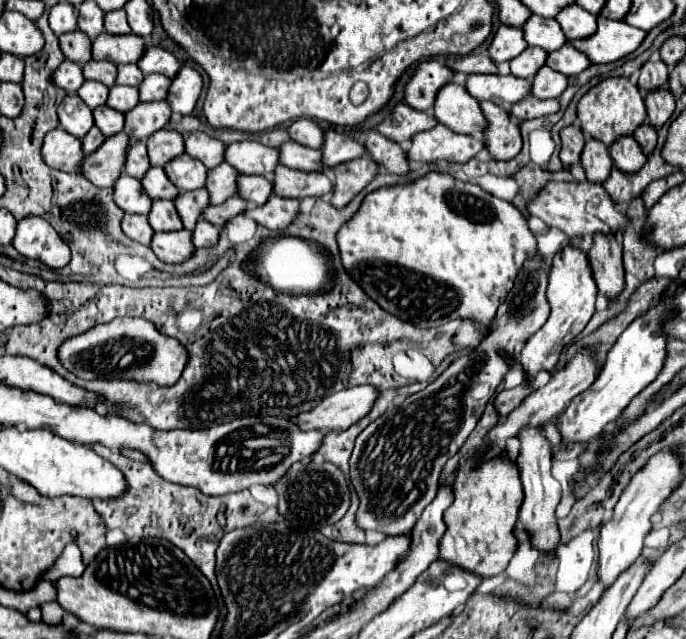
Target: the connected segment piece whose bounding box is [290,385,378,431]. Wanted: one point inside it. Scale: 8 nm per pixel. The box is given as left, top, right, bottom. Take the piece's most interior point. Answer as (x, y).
(339, 411)

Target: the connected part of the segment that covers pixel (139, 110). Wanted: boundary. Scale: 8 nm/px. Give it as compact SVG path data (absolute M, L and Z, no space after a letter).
M148 101L126 111L124 117L126 135L132 137L132 141L144 141L146 137L150 137L150 133L168 125L170 107L166 105L166 101Z

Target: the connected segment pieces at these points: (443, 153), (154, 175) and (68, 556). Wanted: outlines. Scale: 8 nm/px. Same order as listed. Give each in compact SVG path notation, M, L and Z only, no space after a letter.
M436 125L434 129L416 133L412 137L408 159L422 163L434 163L434 161L466 163L482 149L484 149L482 139L470 135L458 135L446 129L444 125Z
M150 167L144 177L140 179L142 189L150 195L150 199L174 199L178 195L178 189L168 181L162 167Z
M72 543L68 545L62 555L58 557L58 561L54 563L54 567L50 569L50 573L44 575L44 579L48 581L56 581L64 575L70 575L70 577L80 577L84 573L84 565L82 565L82 559L80 559L80 549Z

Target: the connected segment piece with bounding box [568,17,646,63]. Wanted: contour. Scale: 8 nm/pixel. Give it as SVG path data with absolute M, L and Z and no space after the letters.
M598 17L598 29L586 39L568 41L576 49L582 49L592 63L610 63L630 55L646 37L646 31L634 29L624 21L612 21Z

